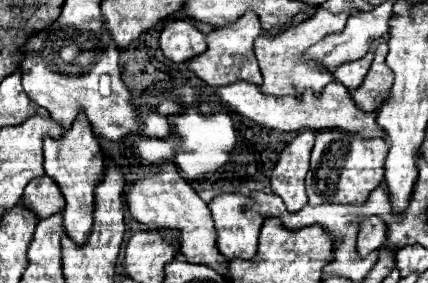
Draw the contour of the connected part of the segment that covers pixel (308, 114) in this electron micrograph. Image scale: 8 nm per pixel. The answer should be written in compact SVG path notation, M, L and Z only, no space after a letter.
M234 82L230 86L224 88L216 88L216 96L218 102L266 128L272 130L282 130L282 132L298 132L298 130L330 130L330 128L338 128L344 132L352 132L358 134L362 138L376 138L376 136L384 136L384 130L376 124L376 110L374 112L364 112L360 108L356 108L356 104L352 104L352 96L348 96L348 90L344 84L340 82L332 82L328 84L328 88L324 88L324 92L320 92L320 96L316 96L312 90L306 90L302 94L302 100L298 100L298 96L266 96L260 92L258 86L248 84L248 82Z

